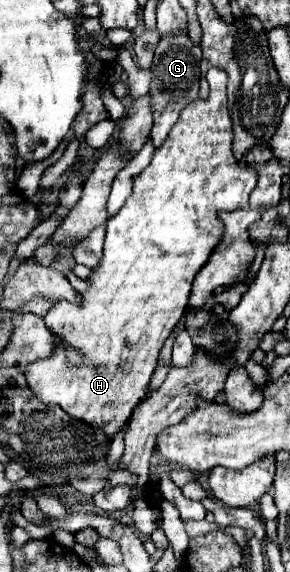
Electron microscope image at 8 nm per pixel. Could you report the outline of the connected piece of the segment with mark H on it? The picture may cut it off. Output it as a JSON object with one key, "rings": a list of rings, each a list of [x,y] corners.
{"rings":[[[218,68],[208,70],[210,96],[190,104],[172,126],[164,144],[154,152],[152,162],[134,178],[134,192],[116,216],[108,220],[104,256],[86,278],[88,288],[78,292],[80,302],[58,300],[44,316],[46,328],[56,340],[82,354],[82,364],[72,364],[64,356],[66,348],[56,348],[48,358],[26,366],[28,388],[42,404],[58,404],[74,420],[100,428],[112,440],[132,416],[136,404],[146,396],[150,378],[158,364],[164,340],[186,312],[196,272],[206,264],[222,236],[218,212],[248,206],[248,196],[256,186],[256,172],[242,166],[232,152],[232,122],[226,108],[226,74]]]}

